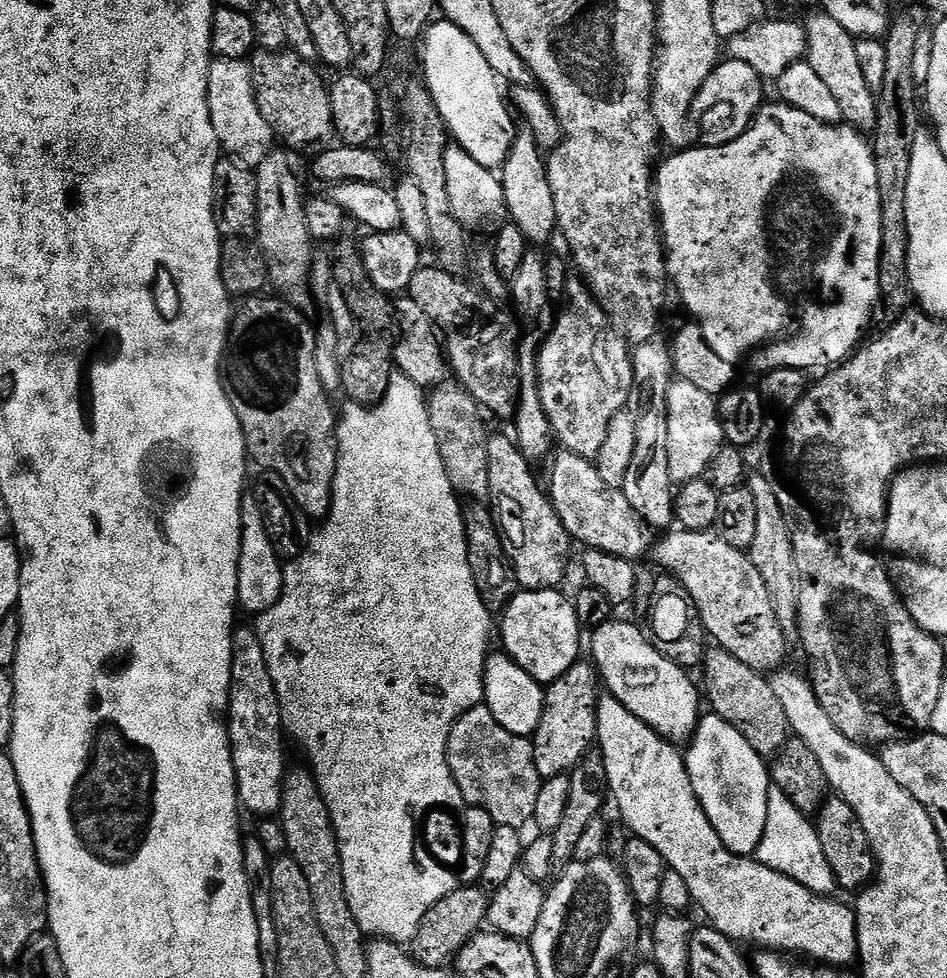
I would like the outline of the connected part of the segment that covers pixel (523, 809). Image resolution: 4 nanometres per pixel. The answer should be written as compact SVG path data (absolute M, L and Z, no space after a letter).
M479 704L462 718L450 730L450 742L448 743L448 765L454 774L454 782L458 782L458 790L462 790L462 798L465 805L481 808L494 818L494 822L502 826L523 829L524 823L529 823L534 814L534 806L538 806L538 790L542 783L538 774L538 766L534 766L534 750L529 737L510 734L506 726L494 718L494 714L487 704Z

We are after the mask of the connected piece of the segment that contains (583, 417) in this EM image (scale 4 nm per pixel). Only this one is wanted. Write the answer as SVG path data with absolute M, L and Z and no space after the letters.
M583 291L569 302L568 309L553 322L548 337L539 345L536 354L536 373L540 383L542 410L546 410L546 418L550 418L555 443L563 451L573 452L582 458L595 461L598 450L602 450L606 430L610 428L610 418L627 409L634 382L634 370L632 352L627 339L613 328L607 312L596 301L591 291Z

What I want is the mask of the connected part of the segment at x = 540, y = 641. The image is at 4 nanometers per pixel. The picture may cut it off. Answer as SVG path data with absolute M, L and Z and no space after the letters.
M543 588L537 592L517 591L516 597L502 613L504 621L498 624L498 636L504 639L503 651L542 686L562 678L562 674L581 659L582 625L576 617L573 601L562 593L555 588Z

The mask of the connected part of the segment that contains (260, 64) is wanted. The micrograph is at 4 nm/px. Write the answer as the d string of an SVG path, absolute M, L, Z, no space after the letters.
M291 50L257 51L250 63L252 80L256 83L256 101L279 143L281 140L285 144L281 145L293 153L319 154L327 150L336 136L336 123L332 120L330 88L320 77L321 69Z

